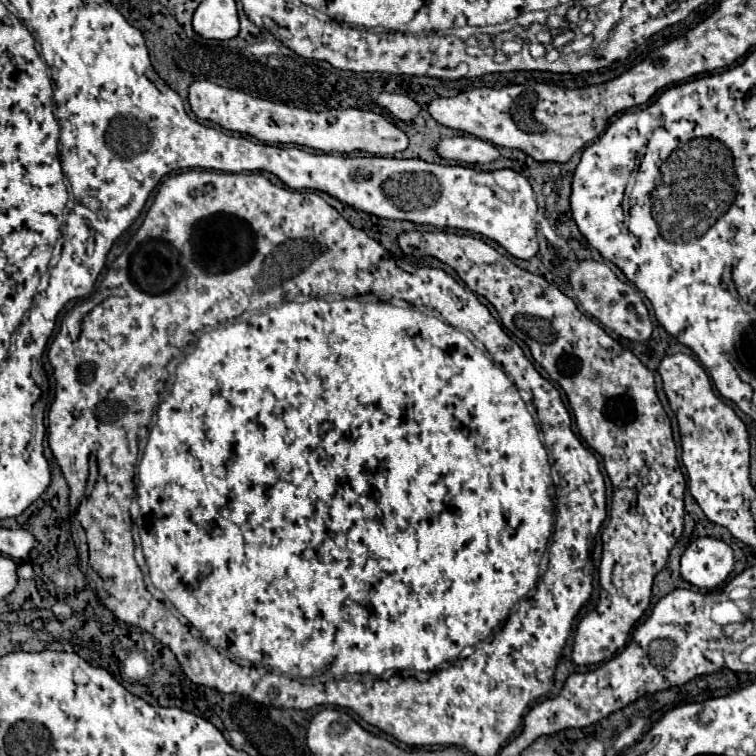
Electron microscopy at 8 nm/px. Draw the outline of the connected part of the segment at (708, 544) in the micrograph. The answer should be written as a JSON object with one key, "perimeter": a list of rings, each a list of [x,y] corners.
{"perimeter":[[[715,537],[693,541],[681,557],[681,575],[699,589],[715,589],[733,571],[733,549]]]}

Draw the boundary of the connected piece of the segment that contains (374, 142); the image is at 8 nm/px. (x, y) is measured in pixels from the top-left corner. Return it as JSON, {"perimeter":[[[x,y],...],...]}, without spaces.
{"perimeter":[[[193,81],[189,87],[189,105],[199,119],[217,123],[227,131],[251,135],[269,145],[303,145],[323,153],[351,155],[365,151],[369,155],[395,155],[407,149],[407,135],[381,113],[363,109],[329,109],[329,111],[305,111],[287,107],[283,103],[271,103],[257,99],[241,91],[233,91],[211,81]]]}

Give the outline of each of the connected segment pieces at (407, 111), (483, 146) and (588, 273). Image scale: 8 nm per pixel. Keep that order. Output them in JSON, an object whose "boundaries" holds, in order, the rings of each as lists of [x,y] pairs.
{"boundaries":[[[[379,93],[375,97],[375,103],[391,111],[401,121],[413,121],[419,117],[419,103],[413,101],[407,95],[391,95],[391,93]]],[[[455,135],[439,145],[439,155],[463,163],[491,163],[499,157],[499,151],[489,141],[471,137],[471,135]]],[[[583,259],[577,263],[577,269],[569,271],[569,283],[575,293],[577,303],[581,305],[583,313],[597,319],[603,327],[611,329],[613,333],[629,339],[629,341],[647,341],[649,333],[653,331],[653,323],[649,319],[649,311],[639,295],[639,291],[617,279],[617,275],[599,261]]]]}

